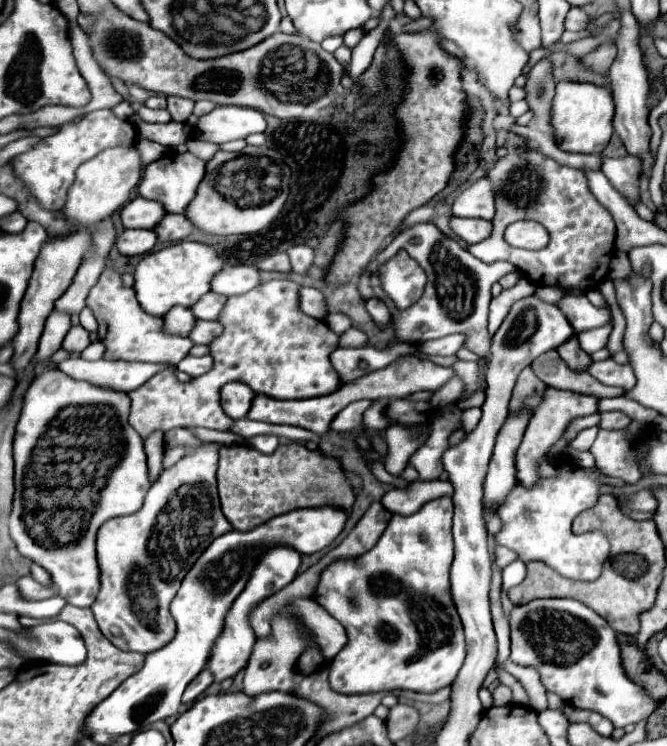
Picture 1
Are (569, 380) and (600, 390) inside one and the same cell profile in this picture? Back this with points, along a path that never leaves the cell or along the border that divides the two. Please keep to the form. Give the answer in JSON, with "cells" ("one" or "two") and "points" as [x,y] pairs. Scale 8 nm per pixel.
{"cells":"one","points":[[585,388]]}

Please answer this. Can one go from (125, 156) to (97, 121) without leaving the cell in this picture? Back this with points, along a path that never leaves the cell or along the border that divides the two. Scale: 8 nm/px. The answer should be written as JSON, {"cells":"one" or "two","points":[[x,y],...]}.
{"cells":"two","points":[[64,207],[67,202],[69,189],[76,180],[76,171],[83,163],[93,159],[105,149],[137,143]]}

